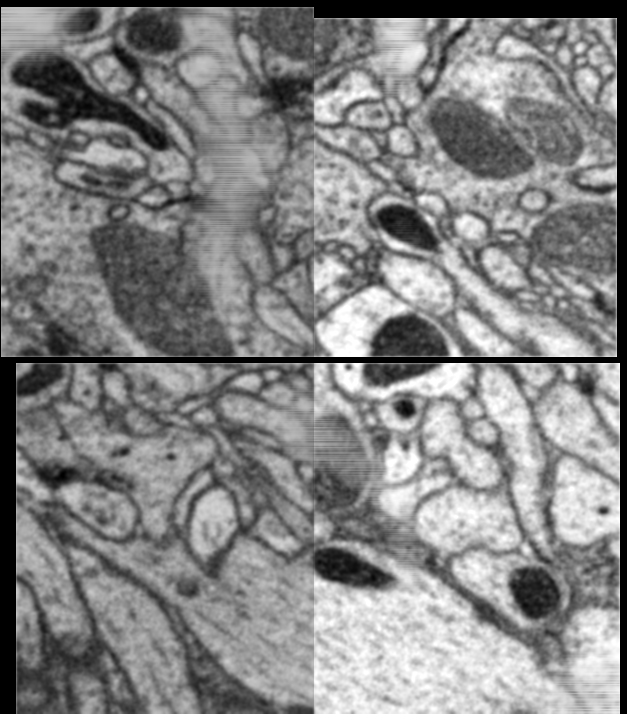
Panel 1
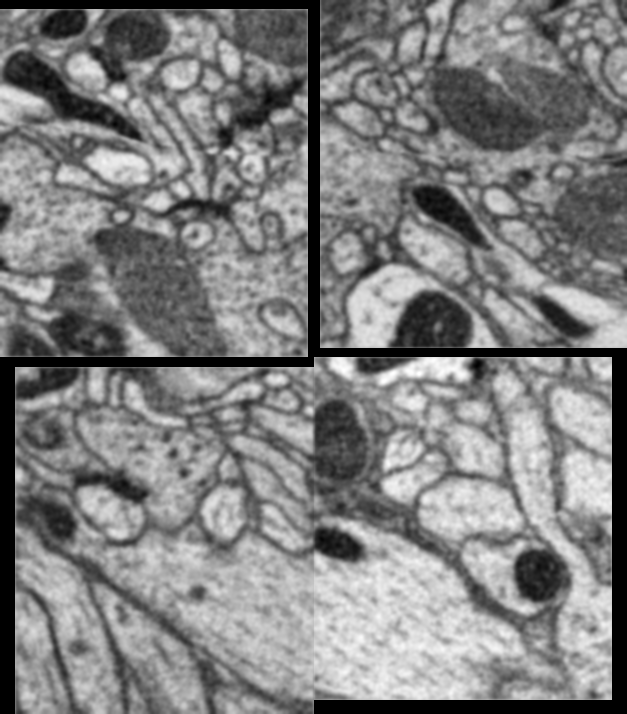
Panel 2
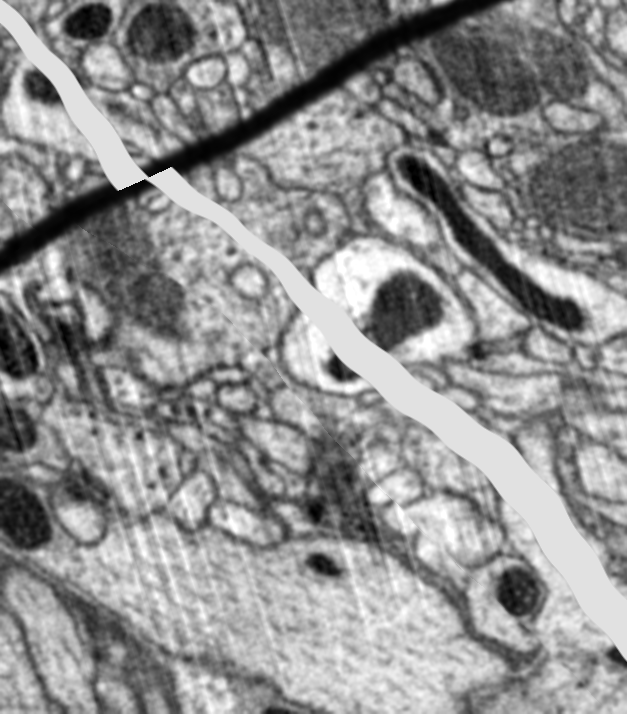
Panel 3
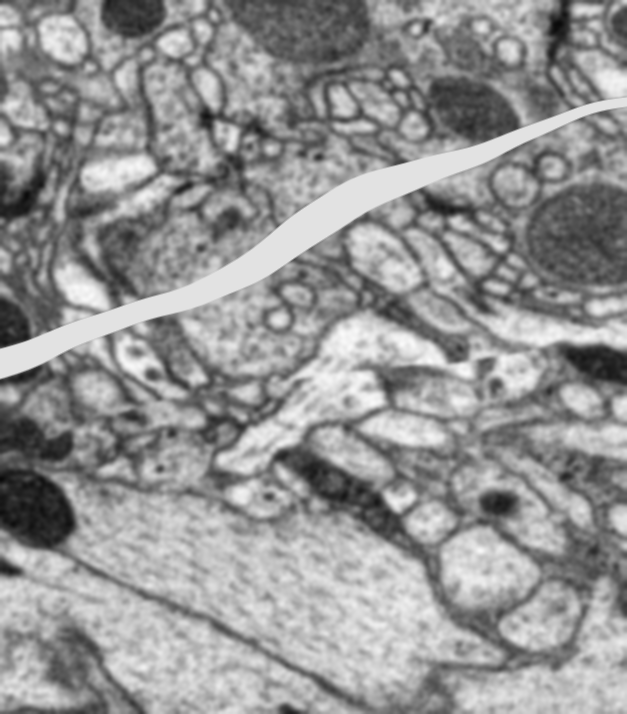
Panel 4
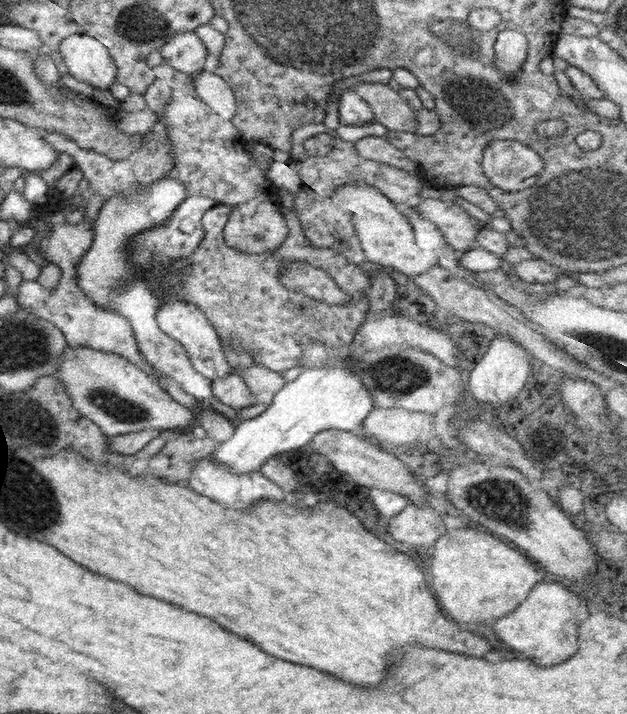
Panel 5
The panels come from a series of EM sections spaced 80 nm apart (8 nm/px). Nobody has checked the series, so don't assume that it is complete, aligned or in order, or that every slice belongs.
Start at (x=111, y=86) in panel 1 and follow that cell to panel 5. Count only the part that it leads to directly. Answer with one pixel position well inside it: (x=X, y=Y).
(x=86, y=57)

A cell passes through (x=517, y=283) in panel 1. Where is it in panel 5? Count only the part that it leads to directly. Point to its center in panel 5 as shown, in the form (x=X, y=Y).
(x=457, y=227)

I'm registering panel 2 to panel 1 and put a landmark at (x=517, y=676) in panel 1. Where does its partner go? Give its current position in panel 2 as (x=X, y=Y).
(x=520, y=657)

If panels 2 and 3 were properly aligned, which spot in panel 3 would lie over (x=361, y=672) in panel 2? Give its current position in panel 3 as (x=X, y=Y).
(x=363, y=699)

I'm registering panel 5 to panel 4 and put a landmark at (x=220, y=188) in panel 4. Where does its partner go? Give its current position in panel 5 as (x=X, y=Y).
(x=251, y=208)

